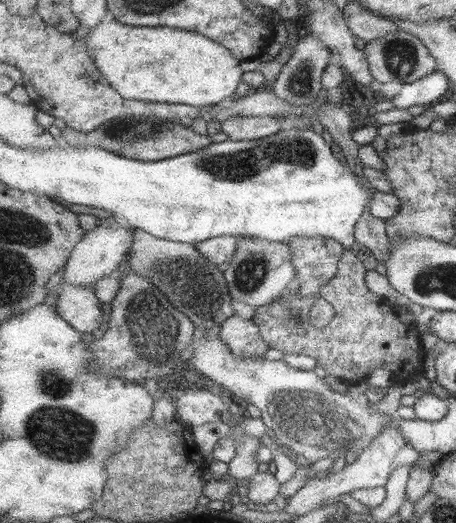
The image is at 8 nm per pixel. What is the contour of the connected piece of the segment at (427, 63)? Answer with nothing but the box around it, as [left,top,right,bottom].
[364,30,439,86]

